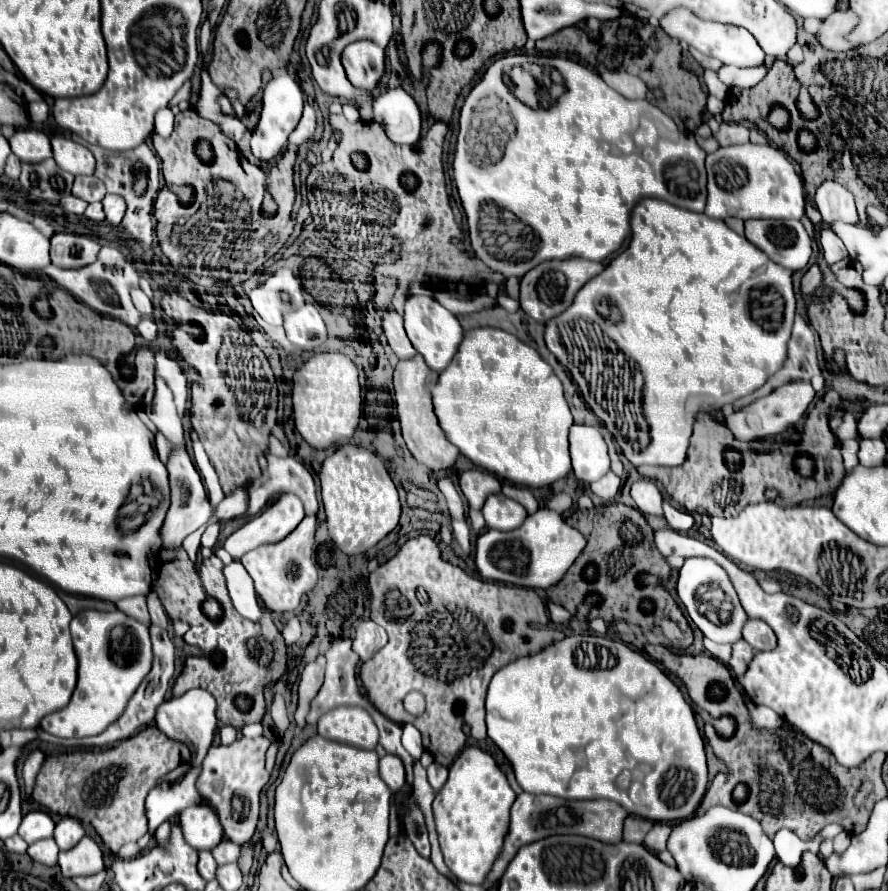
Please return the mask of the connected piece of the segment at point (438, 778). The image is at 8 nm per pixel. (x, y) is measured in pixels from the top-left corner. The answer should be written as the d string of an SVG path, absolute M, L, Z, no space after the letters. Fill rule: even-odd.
M431 763L427 769L427 779L433 789L441 789L443 783L447 781L447 767L443 767L439 763Z

